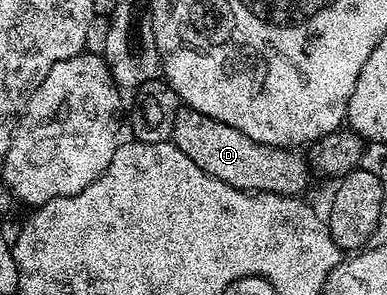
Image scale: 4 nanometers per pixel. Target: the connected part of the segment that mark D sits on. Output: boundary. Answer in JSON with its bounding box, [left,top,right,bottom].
[170,106,312,198]

